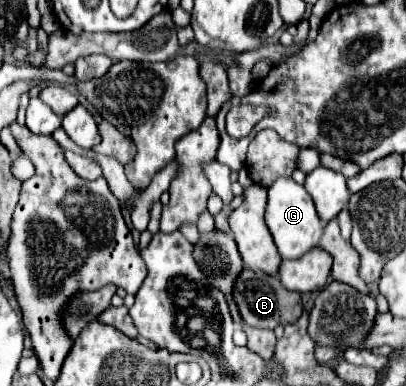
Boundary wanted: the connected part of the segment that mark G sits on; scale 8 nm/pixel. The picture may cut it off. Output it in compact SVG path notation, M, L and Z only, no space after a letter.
M279 178L271 184L271 188L267 188L267 194L269 196L267 196L265 222L277 244L279 254L283 258L301 258L307 250L319 246L325 224L321 222L309 192L301 184L297 184L293 178Z

